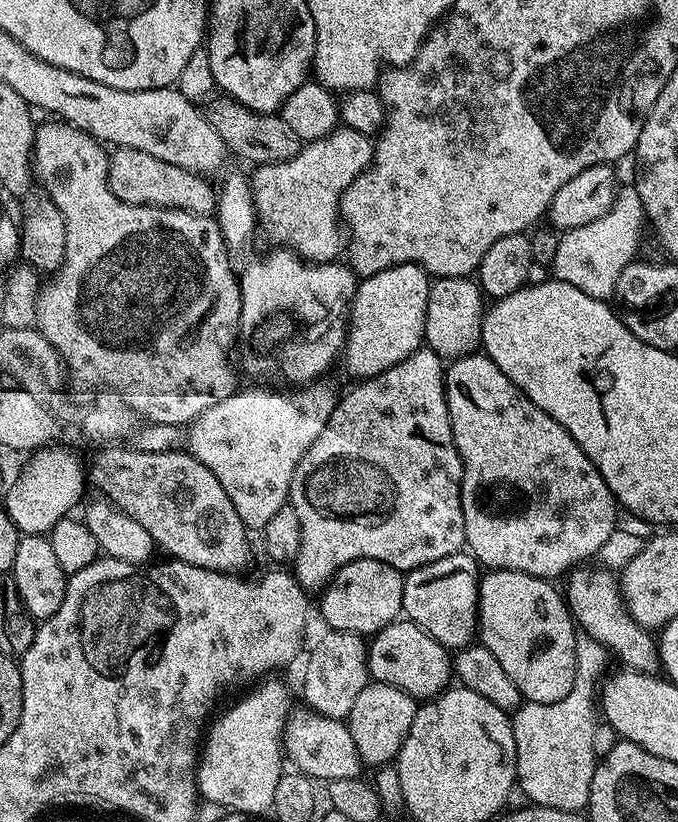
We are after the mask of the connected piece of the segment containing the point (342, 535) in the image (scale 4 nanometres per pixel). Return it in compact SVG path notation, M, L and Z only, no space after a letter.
M422 346L417 352L410 354L410 358L398 362L398 366L390 366L390 370L386 370L382 374L361 379L357 383L360 384L357 388L350 389L345 396L343 393L337 399L334 414L330 414L330 422L326 422L322 434L318 434L318 438L314 438L310 448L302 454L302 458L294 470L288 491L289 501L294 514L298 514L298 526L300 527L300 544L296 547L294 575L301 588L305 590L323 589L338 569L355 560L374 558L399 568L401 572L407 574L413 568L421 568L430 562L438 562L438 558L446 558L465 547L466 526L462 522L462 498L460 497L460 481L464 479L464 463L460 461L456 444L452 440L448 399L444 397L445 371L445 361L431 348Z

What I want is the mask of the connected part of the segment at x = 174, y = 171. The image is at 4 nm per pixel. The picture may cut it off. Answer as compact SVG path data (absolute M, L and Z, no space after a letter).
M116 148L108 157L108 185L118 199L127 204L153 204L159 208L177 208L199 216L215 213L217 189L211 179L182 170L182 166L170 166L154 154L146 154L133 148Z

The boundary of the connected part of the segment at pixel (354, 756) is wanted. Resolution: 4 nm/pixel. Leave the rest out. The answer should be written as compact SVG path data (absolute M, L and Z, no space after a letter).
M307 706L293 707L284 726L282 747L285 757L294 763L295 771L311 776L313 781L355 780L361 775L362 761L354 738L350 738L348 725L344 720L326 718Z

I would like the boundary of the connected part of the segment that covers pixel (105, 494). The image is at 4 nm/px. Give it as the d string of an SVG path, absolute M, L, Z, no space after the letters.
M100 446L86 464L86 480L97 488L99 495L109 504L115 504L127 516L139 522L150 534L157 547L171 559L186 562L188 565L201 566L215 572L238 574L250 560L248 529L238 517L230 496L226 494L221 482L210 470L198 462L186 450L176 452L143 452L140 448L128 446Z

